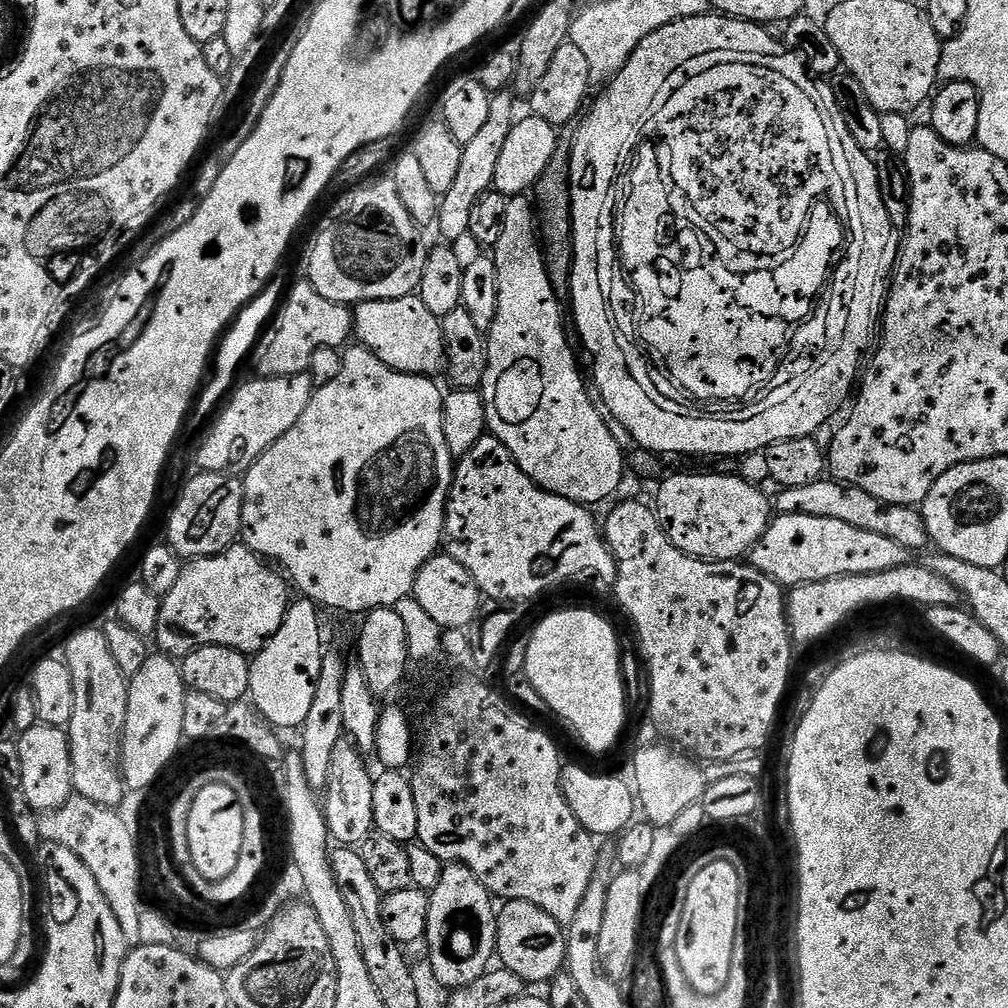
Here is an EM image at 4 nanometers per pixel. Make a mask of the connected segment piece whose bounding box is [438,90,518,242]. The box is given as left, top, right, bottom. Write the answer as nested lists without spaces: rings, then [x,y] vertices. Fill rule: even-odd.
[[[505,90],[495,93],[490,102],[490,114],[486,123],[475,138],[462,147],[462,163],[458,166],[458,175],[450,185],[450,190],[440,197],[440,215],[438,217],[438,229],[445,236],[445,241],[456,242],[459,236],[468,232],[472,224],[472,207],[484,196],[487,188],[493,187],[492,179],[494,170],[498,170],[498,157],[502,155],[502,149],[506,147],[506,138],[510,138],[510,130],[517,119],[516,104],[512,101],[513,93]]]

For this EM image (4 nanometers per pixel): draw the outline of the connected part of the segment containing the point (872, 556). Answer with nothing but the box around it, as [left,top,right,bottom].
[750,514,906,589]

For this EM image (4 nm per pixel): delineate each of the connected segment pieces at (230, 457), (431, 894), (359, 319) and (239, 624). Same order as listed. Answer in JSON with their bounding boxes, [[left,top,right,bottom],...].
[[196,376,314,474],[424,863,497,990],[354,294,445,378],[154,542,290,658]]

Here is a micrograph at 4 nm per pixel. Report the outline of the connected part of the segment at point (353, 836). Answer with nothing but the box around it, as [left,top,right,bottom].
[322,738,376,846]

